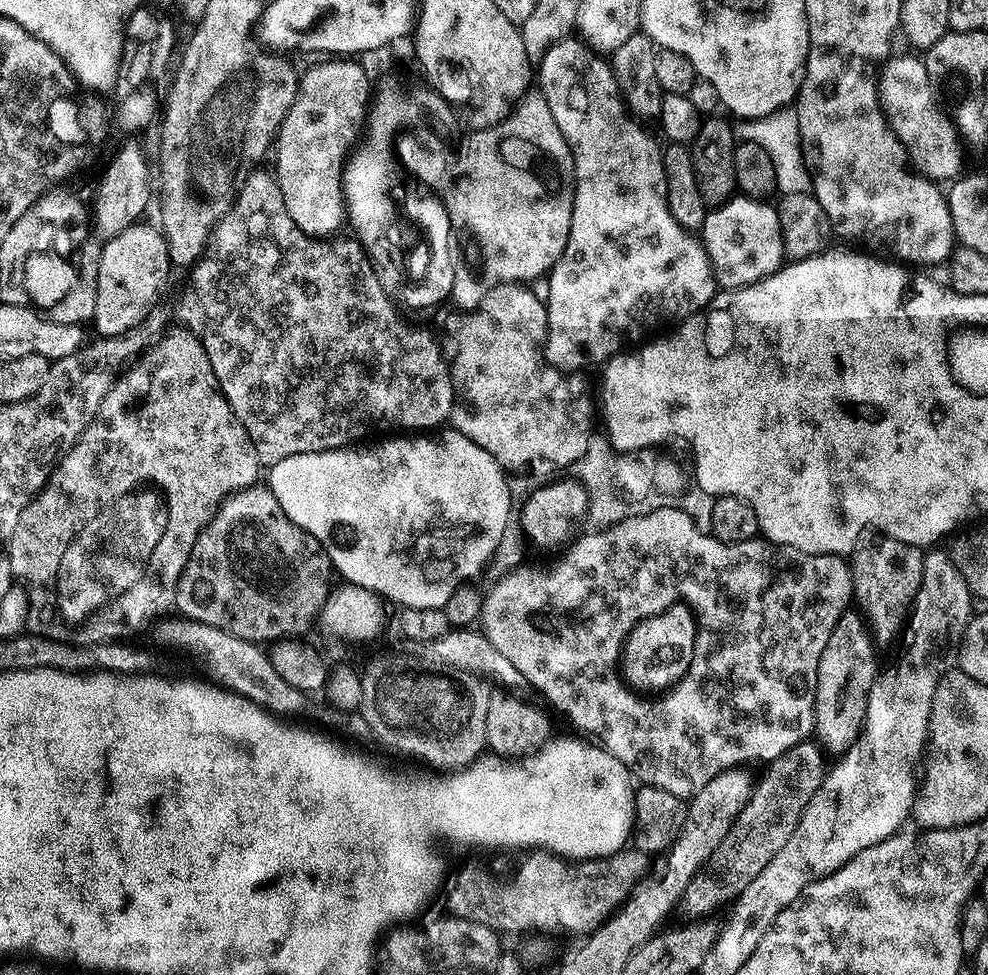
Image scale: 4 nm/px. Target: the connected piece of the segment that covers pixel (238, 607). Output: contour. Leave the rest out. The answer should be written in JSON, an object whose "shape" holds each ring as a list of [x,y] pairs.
{"shape":[[[257,482],[228,497],[216,517],[205,526],[186,566],[179,569],[174,581],[174,608],[185,620],[197,620],[243,640],[275,642],[300,638],[311,624],[313,627],[317,623],[331,580],[334,580],[334,569],[326,550],[306,530],[290,522],[271,489]]]}

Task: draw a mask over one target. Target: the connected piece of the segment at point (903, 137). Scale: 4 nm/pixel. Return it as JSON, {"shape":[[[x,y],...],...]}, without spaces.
{"shape":[[[919,55],[895,56],[885,59],[878,72],[880,105],[884,108],[888,126],[902,142],[911,163],[921,175],[927,176],[933,182],[945,182],[944,180],[948,179],[951,181],[962,172],[962,137],[956,131],[953,117],[949,113],[947,116],[936,105],[936,88],[932,85],[935,84],[934,77],[926,70],[923,59]]]}

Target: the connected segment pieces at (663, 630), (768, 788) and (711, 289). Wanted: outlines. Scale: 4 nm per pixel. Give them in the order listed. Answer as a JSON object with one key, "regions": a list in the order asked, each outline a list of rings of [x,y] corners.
{"regions":[[[[672,604],[658,614],[647,616],[636,625],[625,641],[622,653],[622,675],[625,681],[644,694],[660,694],[671,689],[688,673],[694,658],[695,641],[696,617],[687,604]]],[[[807,740],[800,741],[786,755],[769,763],[764,776],[753,785],[746,806],[732,820],[729,833],[718,844],[704,870],[691,880],[690,886],[683,892],[678,906],[687,919],[709,917],[706,915],[718,906],[731,903],[765,869],[770,858],[782,850],[797,828],[806,806],[824,784],[824,759],[823,749],[815,741]]],[[[579,38],[559,40],[538,61],[538,91],[546,98],[558,130],[572,146],[576,171],[570,238],[546,277],[548,336],[544,356],[559,372],[576,374],[587,364],[611,361],[629,346],[639,345],[663,324],[672,326],[703,312],[717,294],[718,272],[701,237],[683,228],[670,214],[661,145],[656,145],[655,138],[640,125],[643,123],[628,111],[611,63]]]]}

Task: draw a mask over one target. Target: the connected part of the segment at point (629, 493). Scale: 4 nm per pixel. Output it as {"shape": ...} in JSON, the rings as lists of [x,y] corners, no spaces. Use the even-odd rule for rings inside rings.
{"shape":[[[600,438],[595,441],[588,455],[576,460],[571,467],[573,477],[589,492],[589,505],[593,513],[600,512],[603,523],[613,524],[628,518],[642,517],[654,510],[660,509],[682,509],[686,515],[698,526],[700,532],[709,533],[710,513],[713,509],[714,498],[703,494],[696,496],[661,495],[654,494],[654,482],[652,468],[640,460],[641,457],[616,453],[609,448],[607,439]],[[600,493],[600,496],[596,494]]]}

